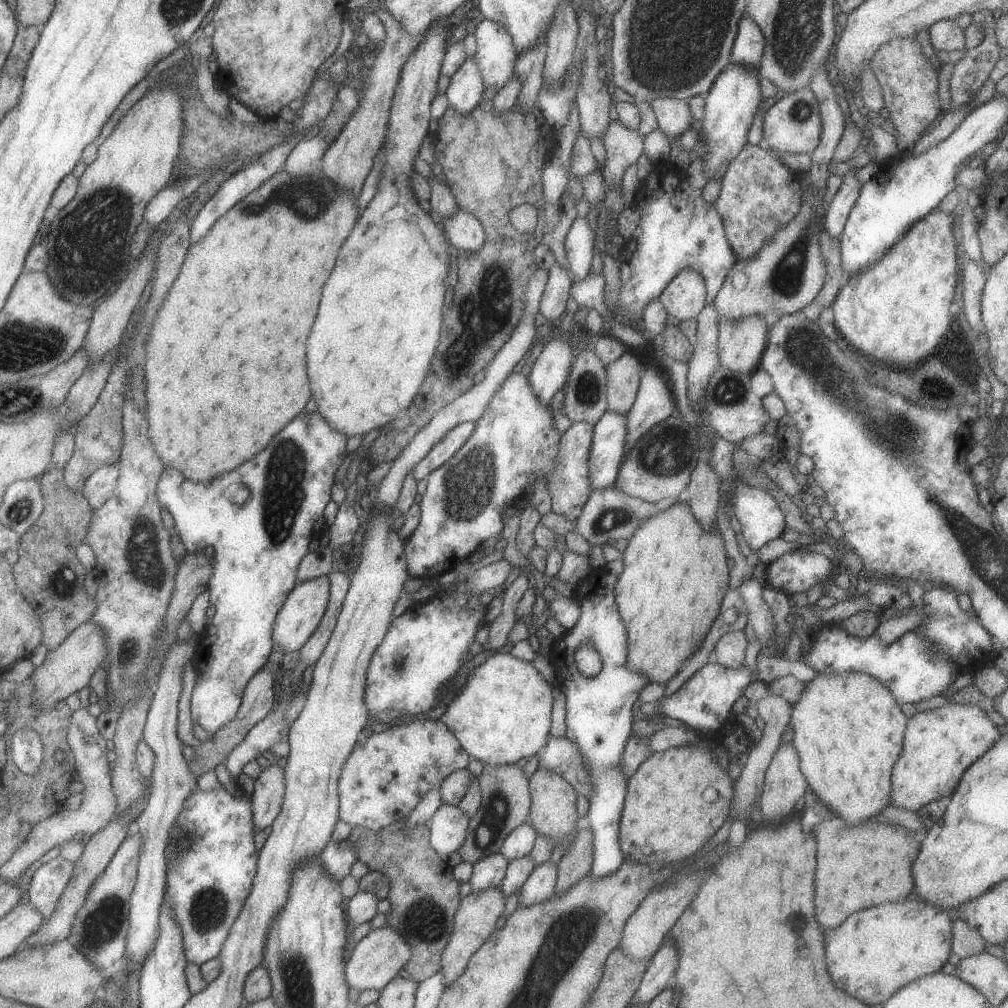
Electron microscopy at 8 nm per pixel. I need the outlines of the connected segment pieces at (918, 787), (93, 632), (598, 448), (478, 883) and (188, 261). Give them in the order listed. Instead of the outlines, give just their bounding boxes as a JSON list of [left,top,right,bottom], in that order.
[[890,700,999,813],[29,620,106,711],[589,411,627,489],[469,852,509,892],[142,170,359,483]]

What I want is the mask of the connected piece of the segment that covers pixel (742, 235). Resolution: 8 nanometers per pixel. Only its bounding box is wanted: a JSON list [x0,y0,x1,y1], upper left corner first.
[713,144,803,259]

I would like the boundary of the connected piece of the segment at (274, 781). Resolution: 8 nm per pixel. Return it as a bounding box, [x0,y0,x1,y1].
[251,764,285,829]

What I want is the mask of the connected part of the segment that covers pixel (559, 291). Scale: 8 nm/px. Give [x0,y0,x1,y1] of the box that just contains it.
[539,263,573,325]

